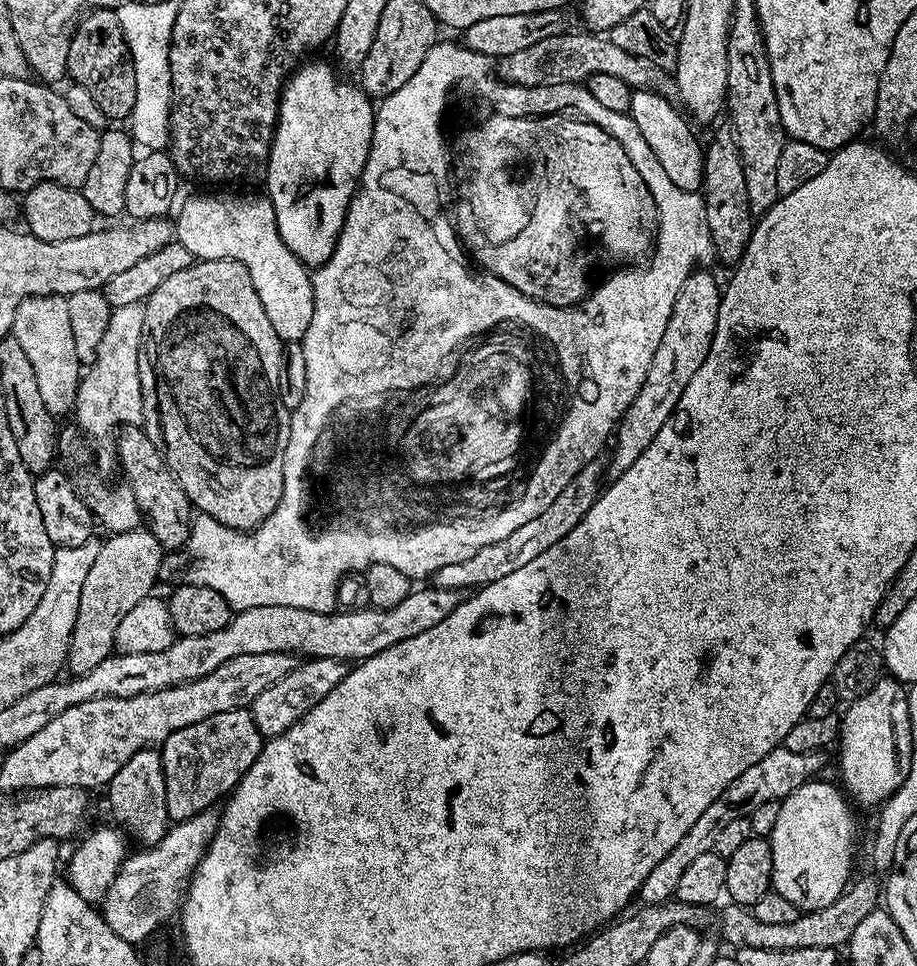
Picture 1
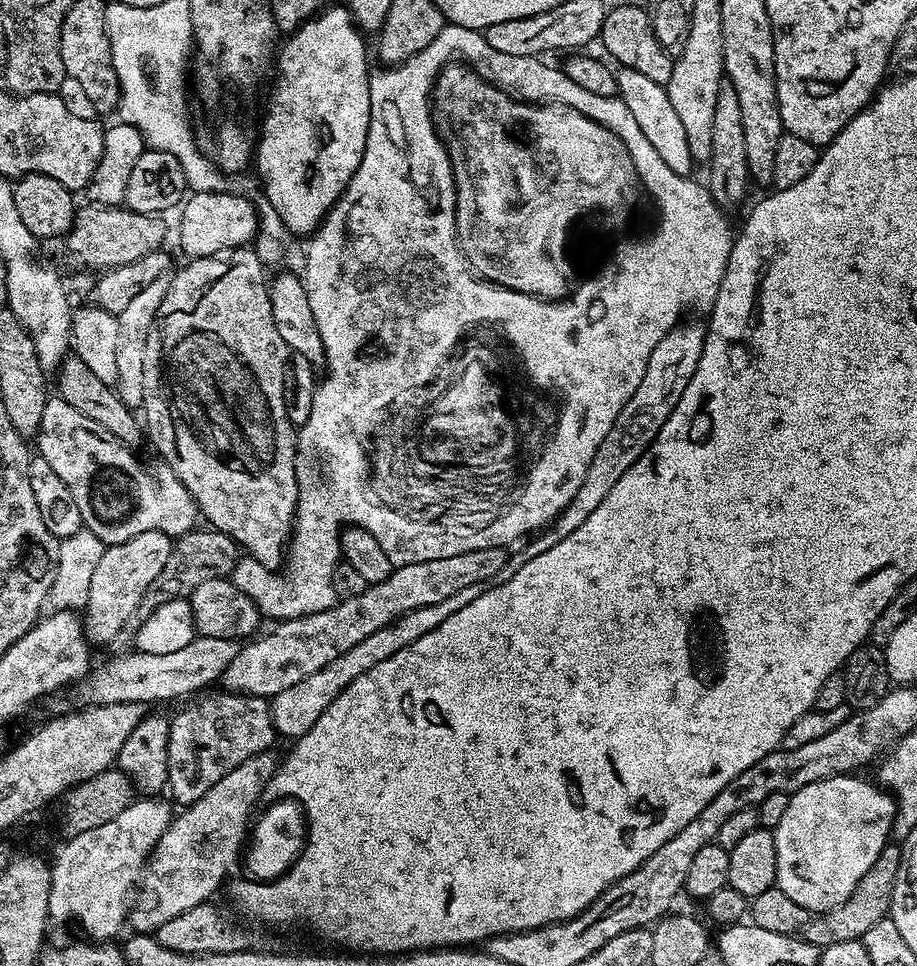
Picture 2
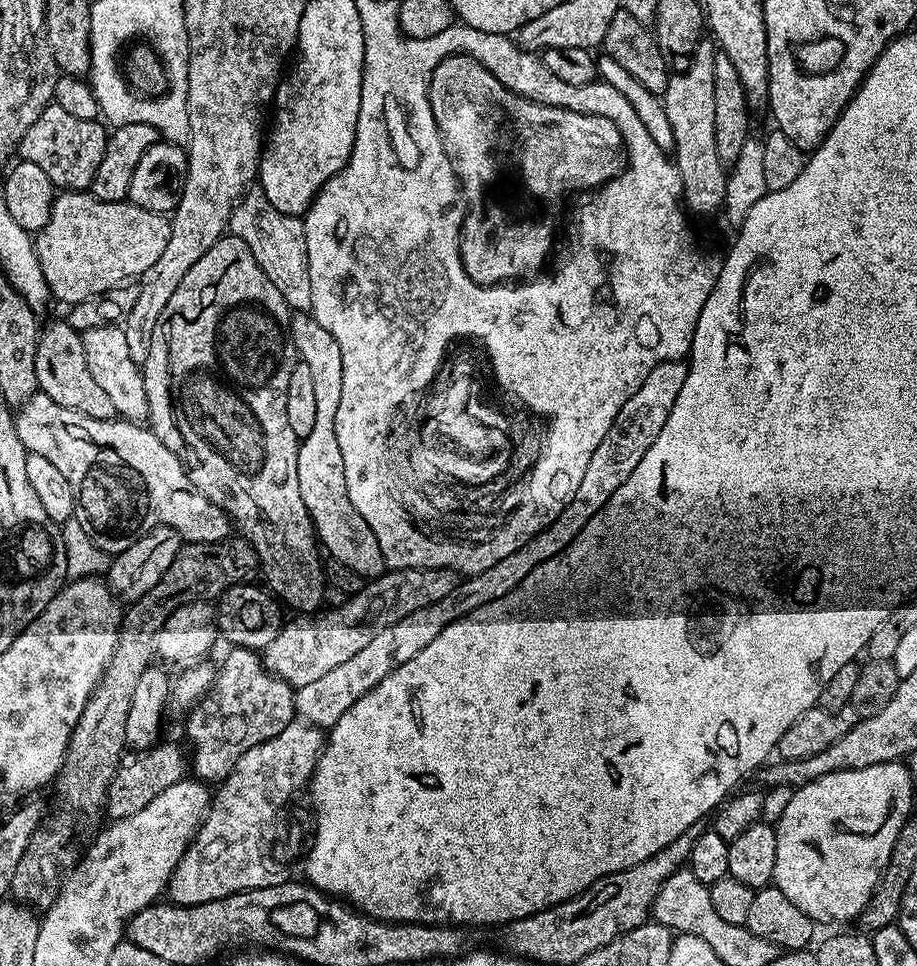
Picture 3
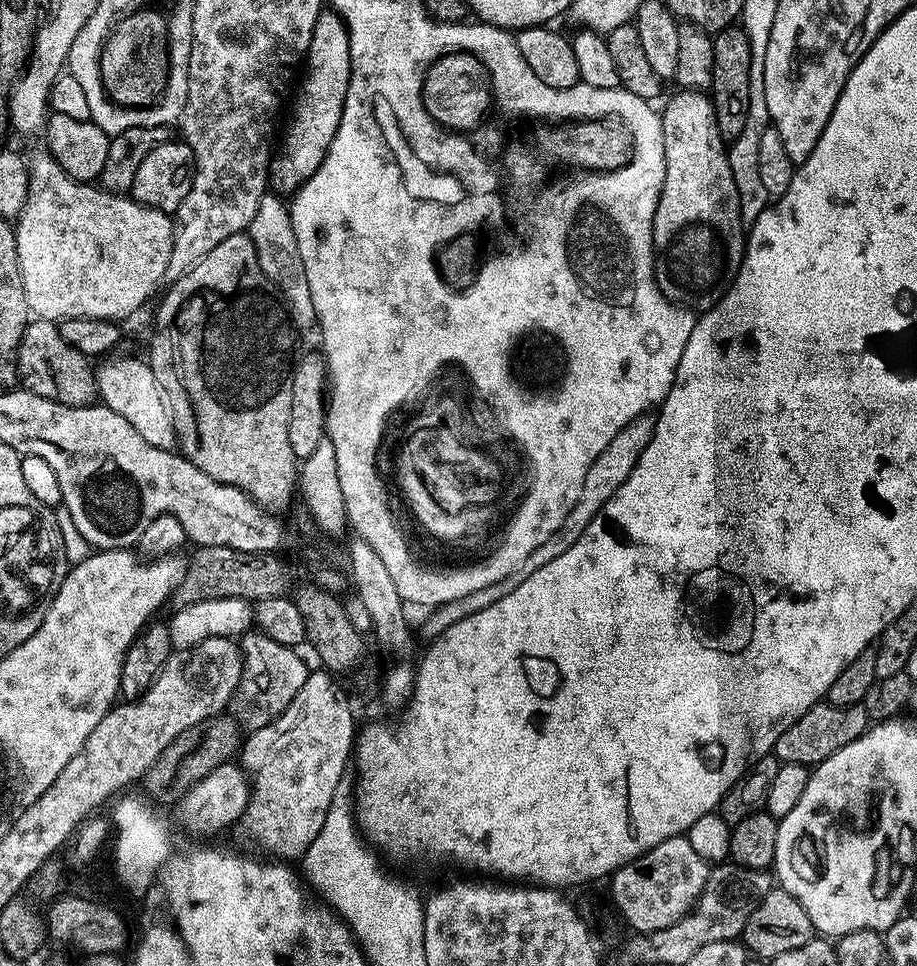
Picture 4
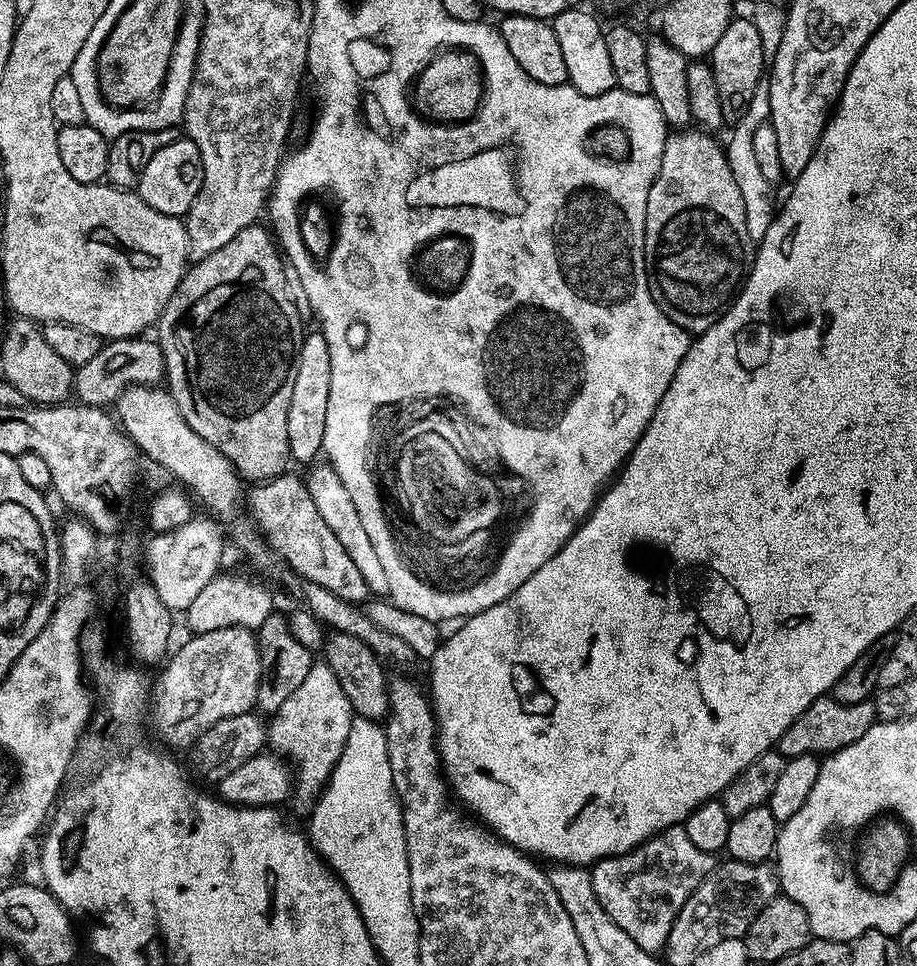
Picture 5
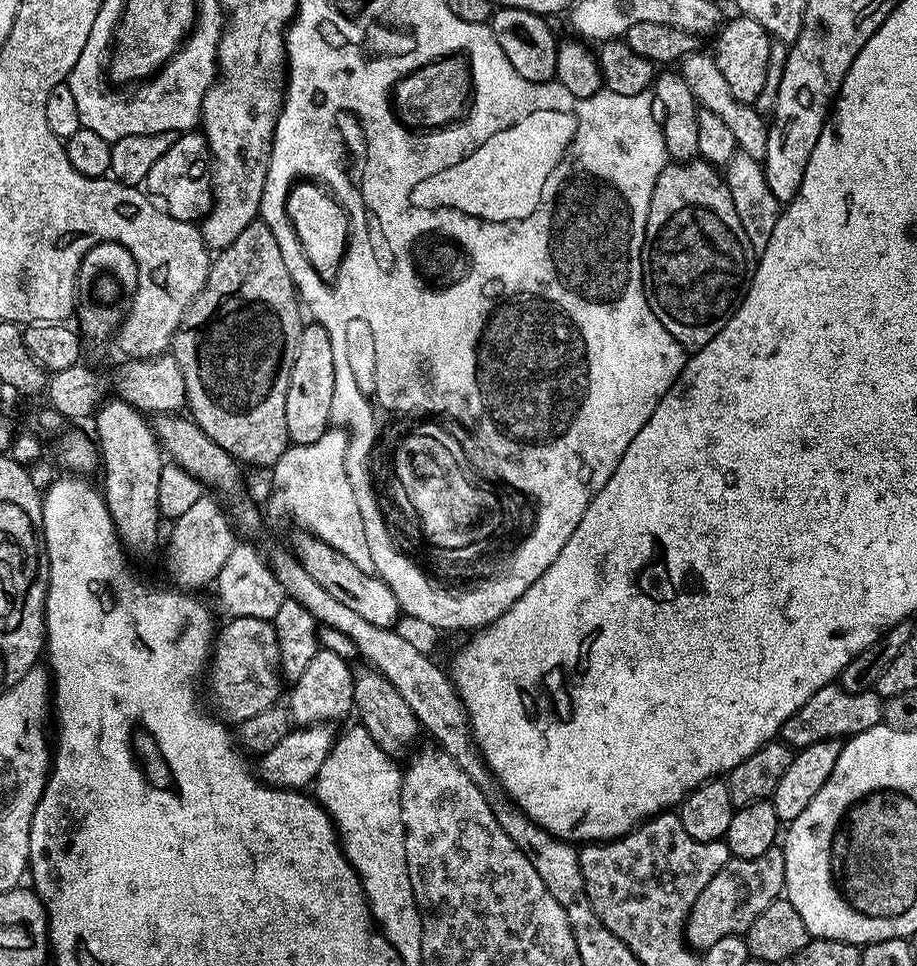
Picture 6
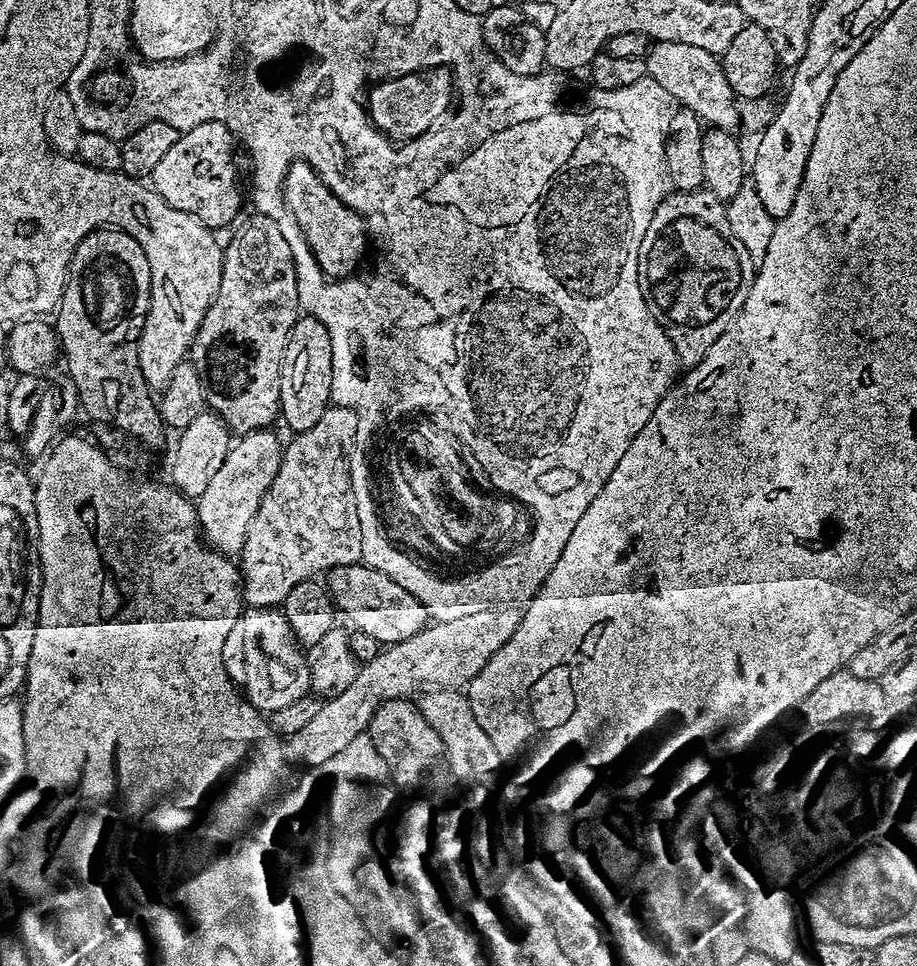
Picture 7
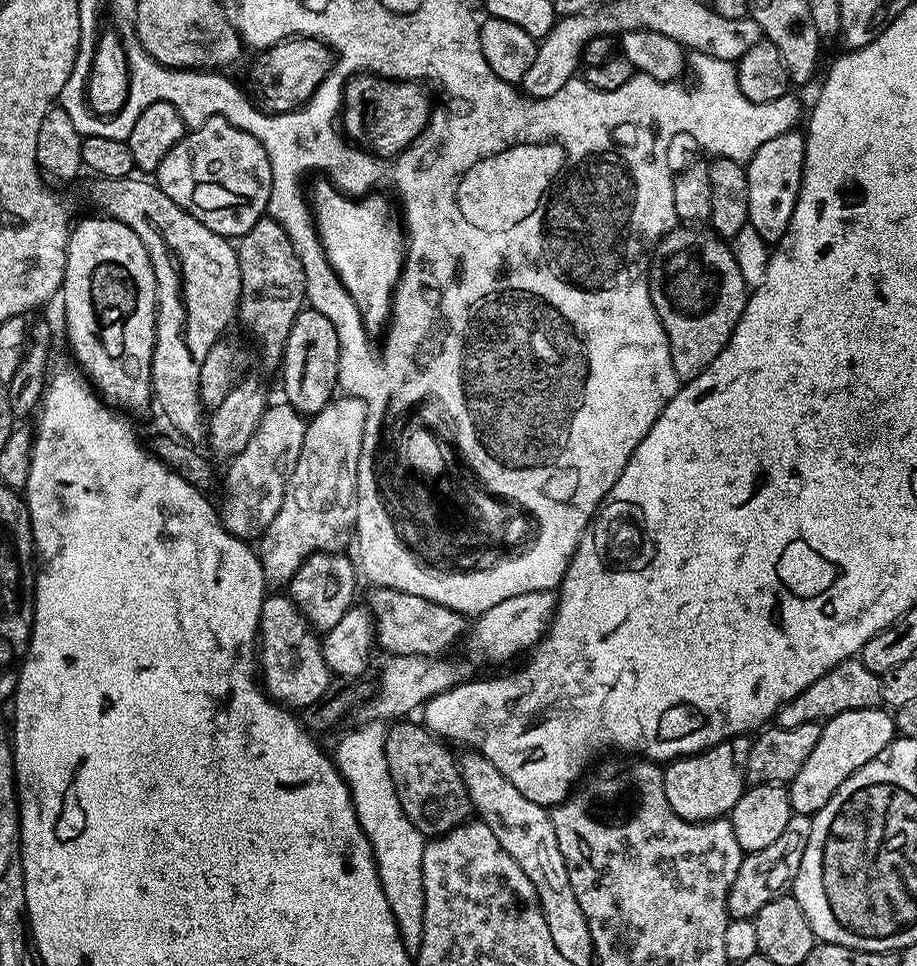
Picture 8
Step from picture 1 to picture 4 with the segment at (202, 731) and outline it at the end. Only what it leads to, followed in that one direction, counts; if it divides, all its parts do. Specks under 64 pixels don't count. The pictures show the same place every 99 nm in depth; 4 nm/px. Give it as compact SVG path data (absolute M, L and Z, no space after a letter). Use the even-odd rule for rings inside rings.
M249 630L239 637L240 655L244 658L244 673L240 684L232 696L231 711L236 711L234 720L241 729L255 730L266 726L271 720L277 720L290 706L302 682L306 682L310 669L302 662L295 648L274 642L265 632Z

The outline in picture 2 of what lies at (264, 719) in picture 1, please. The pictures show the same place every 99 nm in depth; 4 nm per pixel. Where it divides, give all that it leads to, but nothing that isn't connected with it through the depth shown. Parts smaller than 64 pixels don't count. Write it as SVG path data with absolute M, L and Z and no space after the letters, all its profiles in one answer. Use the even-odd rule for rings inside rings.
M483 584L466 586L466 590L458 590L458 594L446 598L446 602L434 602L434 606L422 606L418 610L407 612L405 616L387 624L382 630L362 638L362 642L358 642L358 646L346 650L346 654L342 654L338 658L334 658L334 662L322 666L322 670L310 674L310 678L302 678L302 682L282 690L282 694L271 697L272 721L277 733L281 737L289 736L289 738L306 734L310 730L310 726L314 726L314 722L318 722L322 718L322 710L326 710L326 706L335 704L336 699L343 696L347 688L351 688L354 678L358 678L358 674L366 674L366 670L375 669L378 662L386 662L386 658L399 656L402 649L410 646L410 642L418 642L424 634L430 634L430 630L440 629L442 622L446 622L446 618L450 618L450 614L458 614L458 610L462 610L462 606L470 606L470 602L474 602L474 598L478 598L478 594L482 594L484 589L485 585Z

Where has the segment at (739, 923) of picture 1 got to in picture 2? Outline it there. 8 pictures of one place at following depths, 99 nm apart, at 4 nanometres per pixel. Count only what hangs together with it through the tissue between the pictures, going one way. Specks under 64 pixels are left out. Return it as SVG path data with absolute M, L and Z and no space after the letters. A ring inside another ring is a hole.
M890 842L878 854L878 862L870 866L862 874L862 882L854 886L854 894L846 898L838 906L834 906L828 912L813 915L802 929L802 935L806 942L814 942L823 950L826 946L834 946L834 942L854 942L863 940L866 930L870 930L877 922L882 922L889 915L892 907L892 895L894 894L894 882L898 878L898 866L900 865L901 845Z

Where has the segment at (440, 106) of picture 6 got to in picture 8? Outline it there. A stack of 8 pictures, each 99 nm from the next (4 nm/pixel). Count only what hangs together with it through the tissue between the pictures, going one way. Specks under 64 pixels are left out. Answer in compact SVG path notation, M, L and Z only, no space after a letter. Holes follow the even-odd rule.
M371 73L349 77L345 81L340 111L344 134L379 157L398 156L417 140L431 118L432 102L423 88L417 81L399 81Z

